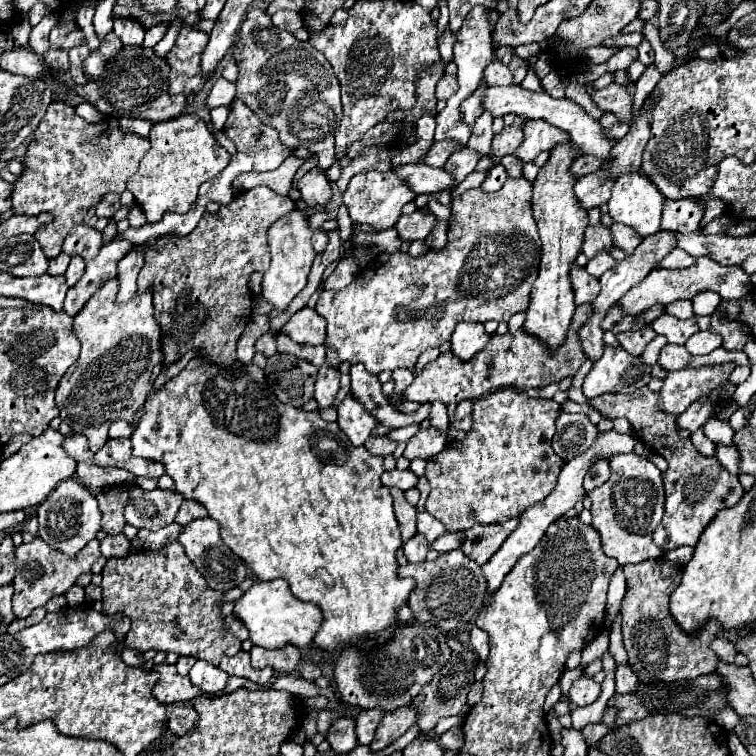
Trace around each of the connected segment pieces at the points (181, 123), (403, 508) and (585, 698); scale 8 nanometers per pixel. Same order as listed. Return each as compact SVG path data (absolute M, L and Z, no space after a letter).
M181 115L169 121L155 123L149 135L151 149L141 159L139 171L127 181L127 191L133 193L149 223L161 221L163 213L185 213L197 199L201 183L213 179L229 163L229 153L221 147L207 125L197 115Z
M397 487L391 489L391 497L393 497L393 505L395 505L395 517L401 525L401 537L403 537L403 541L409 541L413 537L413 533L417 533L417 523L415 523L417 509L405 501L403 491Z
M579 675L569 689L569 699L581 707L591 705L599 695L601 695L601 685L593 677L585 675Z

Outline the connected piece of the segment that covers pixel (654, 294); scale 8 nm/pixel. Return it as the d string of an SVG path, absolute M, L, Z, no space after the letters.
M697 257L697 263L689 269L653 269L641 283L637 283L633 289L629 289L629 293L625 293L625 297L621 297L619 307L627 315L639 315L655 303L669 305L677 299L693 299L697 293L703 291L715 291L721 295L721 299L731 301L743 297L749 289L750 277L740 266L723 266L709 257Z

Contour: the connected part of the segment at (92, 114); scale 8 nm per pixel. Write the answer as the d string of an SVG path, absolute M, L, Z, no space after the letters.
M81 103L75 107L75 111L77 111L77 115L81 115L89 123L97 123L97 121L105 119L105 115L97 107L93 107L91 103Z

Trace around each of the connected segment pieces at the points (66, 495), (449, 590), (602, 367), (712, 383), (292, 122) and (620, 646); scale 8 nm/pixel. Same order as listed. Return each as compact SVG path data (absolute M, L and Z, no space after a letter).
M75 479L63 481L37 509L39 517L39 537L49 543L53 549L61 549L65 555L73 557L81 551L91 539L95 539L101 529L101 511L97 507L97 499L89 493L85 485Z
M443 553L437 561L409 563L397 569L399 577L413 577L415 587L409 595L407 605L421 623L431 623L443 631L453 631L461 621L475 621L485 595L485 579L481 567L475 561L469 561L463 553Z
M605 345L603 357L593 363L593 369L583 381L583 393L587 399L605 393L635 393L649 381L651 365L645 365L641 357L627 353L623 347Z
M735 363L703 365L671 371L663 381L665 385L659 393L661 407L667 413L681 415L693 401L707 397L721 381L727 381L733 369Z
M251 9L237 33L237 41L233 47L233 57L239 67L237 77L237 99L245 101L249 109L261 119L267 121L267 125L273 125L279 131L281 143L289 149L307 147L311 153L319 155L319 165L323 171L333 165L335 149L333 149L333 137L335 129L341 121L341 99L339 99L339 81L325 59L325 55L309 45L309 41L297 41L291 33L285 33L277 29L271 23L271 17L265 9Z
M621 612L617 615L616 619L612 624L612 629L609 635L610 646L609 650L615 659L616 665L625 664L628 662L628 655L625 650L622 633L621 633Z

